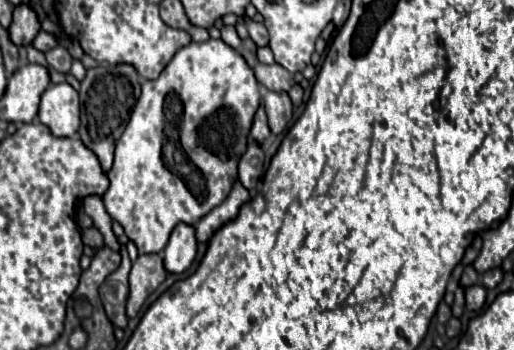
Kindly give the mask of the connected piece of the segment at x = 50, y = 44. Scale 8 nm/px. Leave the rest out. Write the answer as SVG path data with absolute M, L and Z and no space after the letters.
M40 31L38 35L36 35L36 39L34 39L34 49L38 49L38 51L42 51L42 53L46 53L46 51L50 51L50 49L54 49L58 43L56 43L56 39L50 35L50 33L46 33L46 31Z

